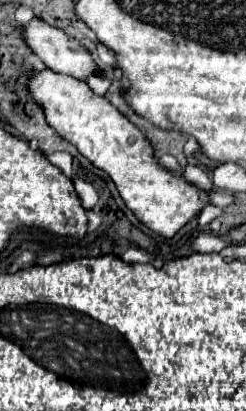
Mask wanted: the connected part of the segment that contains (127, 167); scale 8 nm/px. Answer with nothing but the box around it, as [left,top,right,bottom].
[28,69,208,237]

